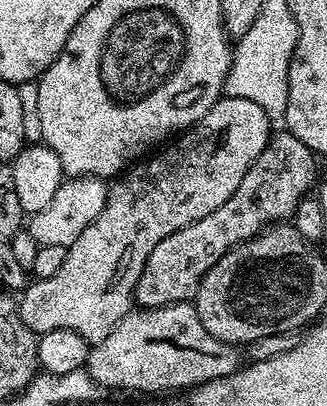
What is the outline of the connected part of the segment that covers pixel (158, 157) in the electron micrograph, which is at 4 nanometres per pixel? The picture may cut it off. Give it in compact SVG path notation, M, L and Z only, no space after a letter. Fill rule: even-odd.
M225 95L218 99L215 105L211 105L211 109L207 109L207 113L200 121L194 123L193 126L188 128L184 133L178 134L176 138L172 140L172 143L174 142L173 147L169 147L170 145L162 146L160 150L150 154L144 161L130 166L128 170L109 187L109 196L103 205L103 213L99 213L99 217L95 217L95 221L91 225L87 225L87 229L83 229L83 233L79 233L79 237L75 237L73 244L68 247L63 265L61 265L51 277L47 277L46 279L34 278L29 286L20 292L19 306L21 308L23 321L32 331L37 332L38 335L51 333L51 329L75 329L75 333L79 333L79 337L83 337L90 345L103 341L103 337L107 337L107 333L111 333L111 329L115 329L115 325L119 325L121 318L134 310L135 300L133 290L137 287L139 277L143 273L143 265L147 261L151 249L155 249L155 245L159 245L159 241L163 241L163 237L167 237L171 233L183 229L189 223L194 223L203 217L207 217L207 213L215 213L215 209L219 209L219 205L223 205L223 201L227 201L232 197L235 193L235 189L239 189L239 181L243 181L243 173L247 173L247 169L253 164L255 157L259 157L259 153L263 153L263 149L268 145L271 134L269 123L271 123L270 115L263 109L259 109L259 105L255 105L255 101L247 101L243 97Z

